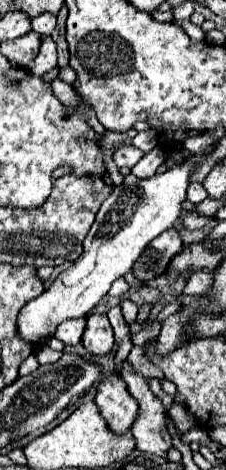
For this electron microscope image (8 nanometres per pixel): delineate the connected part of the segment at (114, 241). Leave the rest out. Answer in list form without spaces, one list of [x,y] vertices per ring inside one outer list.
[[[182,163],[150,179],[136,179],[134,175],[126,175],[124,183],[114,187],[114,193],[102,203],[96,221],[84,239],[82,255],[72,263],[70,269],[56,277],[52,287],[26,303],[26,307],[20,311],[18,329],[22,339],[40,345],[46,341],[44,335],[54,333],[54,329],[64,319],[86,317],[108,293],[110,285],[132,269],[144,247],[178,221],[182,213],[180,203],[186,199],[186,189],[190,185],[188,177],[192,171],[194,165]]]

